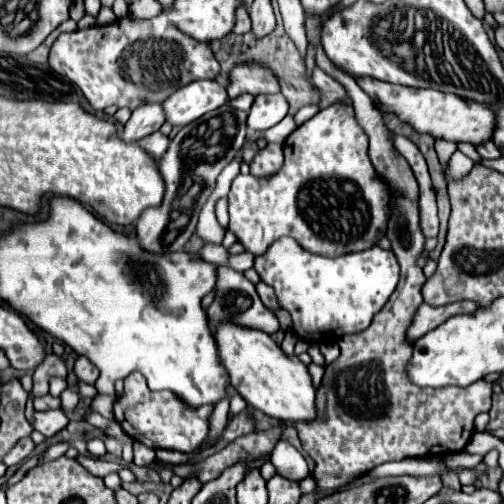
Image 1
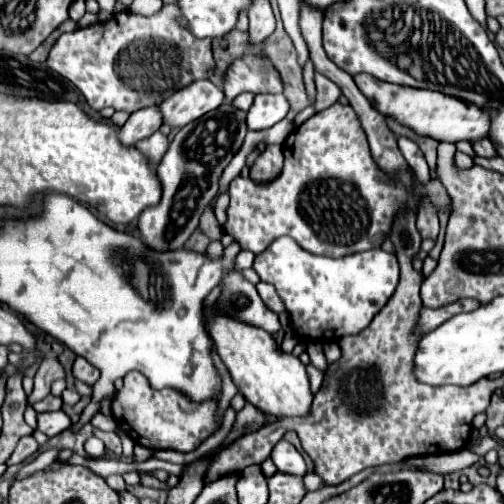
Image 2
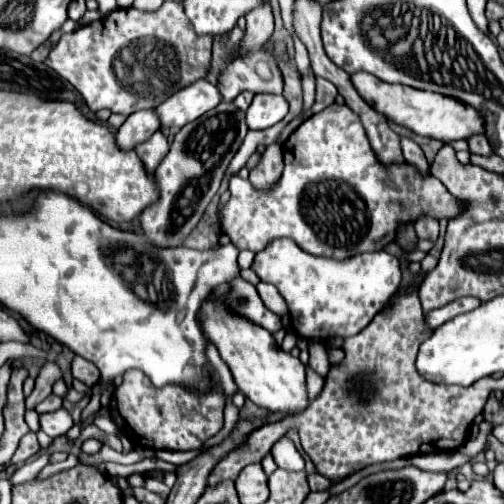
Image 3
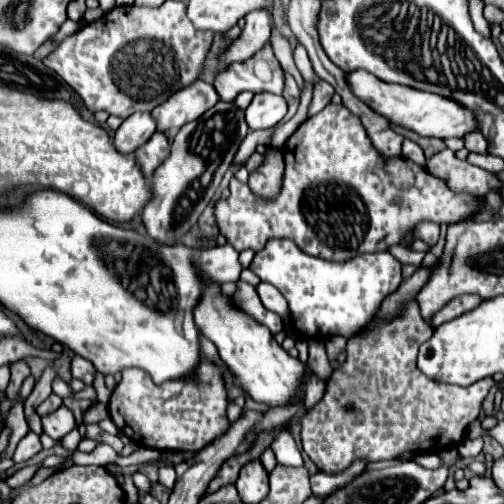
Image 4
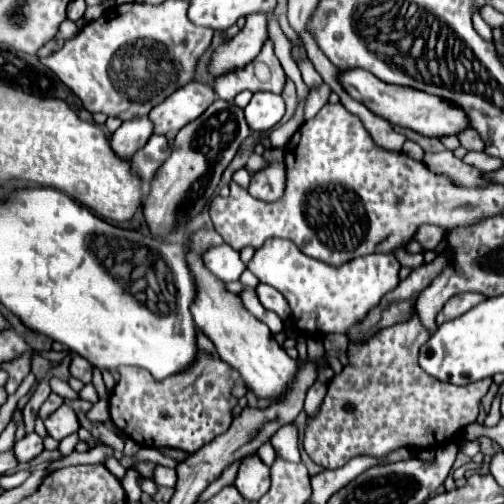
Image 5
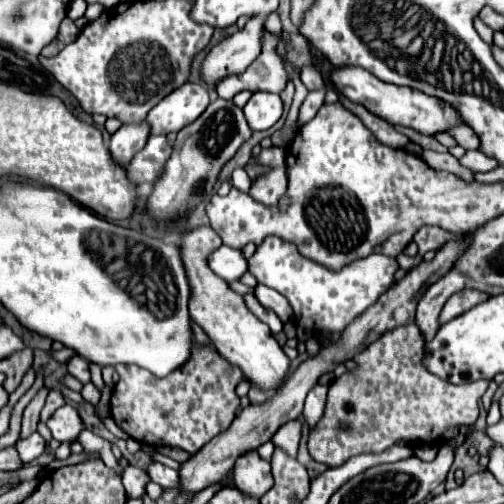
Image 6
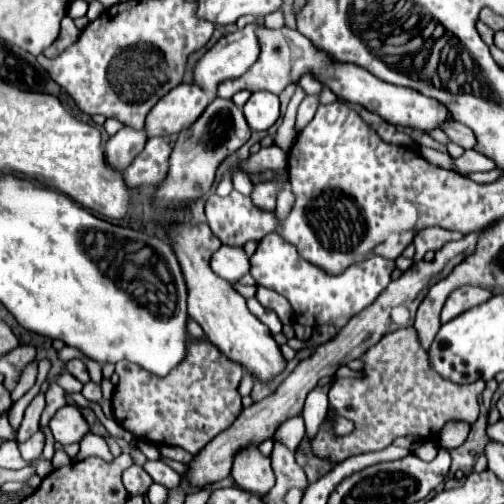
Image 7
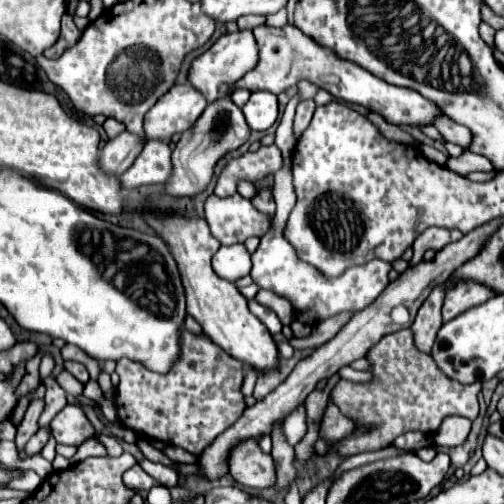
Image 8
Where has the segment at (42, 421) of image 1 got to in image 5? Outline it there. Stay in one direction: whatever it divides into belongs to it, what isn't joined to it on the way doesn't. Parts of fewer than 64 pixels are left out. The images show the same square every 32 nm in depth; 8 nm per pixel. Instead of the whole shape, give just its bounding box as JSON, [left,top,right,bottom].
[46,406,80,440]

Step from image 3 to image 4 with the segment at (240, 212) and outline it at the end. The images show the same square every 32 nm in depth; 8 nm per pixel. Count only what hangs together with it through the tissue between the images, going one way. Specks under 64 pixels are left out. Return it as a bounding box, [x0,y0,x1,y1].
[214,104,500,262]

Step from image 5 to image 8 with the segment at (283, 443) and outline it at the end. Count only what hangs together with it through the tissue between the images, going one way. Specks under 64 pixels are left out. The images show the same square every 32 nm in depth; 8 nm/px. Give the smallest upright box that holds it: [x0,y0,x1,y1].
[284,404,308,446]

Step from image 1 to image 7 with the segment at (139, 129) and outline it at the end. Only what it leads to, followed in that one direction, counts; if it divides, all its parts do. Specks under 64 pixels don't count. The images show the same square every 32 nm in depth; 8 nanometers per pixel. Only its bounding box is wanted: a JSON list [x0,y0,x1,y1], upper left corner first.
[104,126,146,172]

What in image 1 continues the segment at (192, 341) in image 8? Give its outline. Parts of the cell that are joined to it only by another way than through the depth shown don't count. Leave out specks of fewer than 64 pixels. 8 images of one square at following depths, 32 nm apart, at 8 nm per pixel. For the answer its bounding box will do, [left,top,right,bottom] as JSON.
[114,372,212,452]

